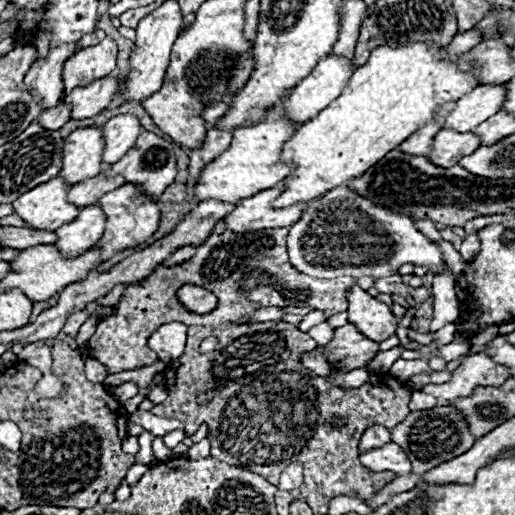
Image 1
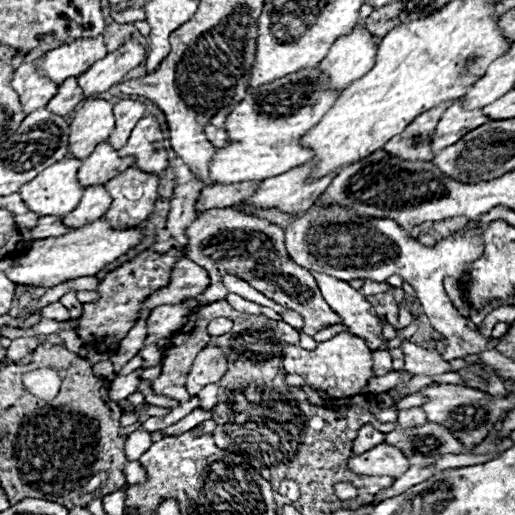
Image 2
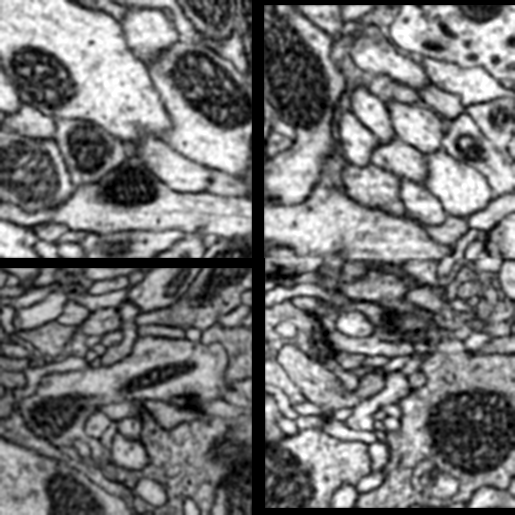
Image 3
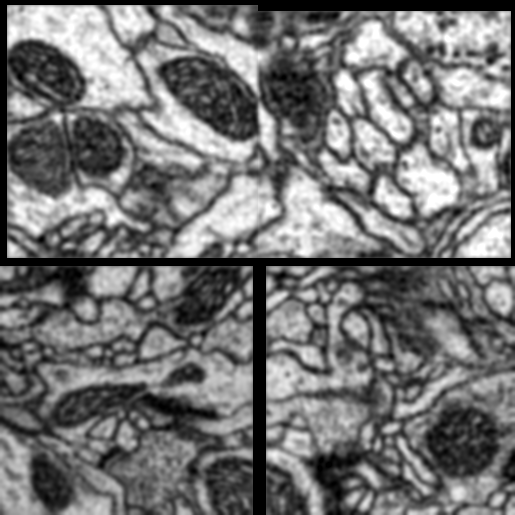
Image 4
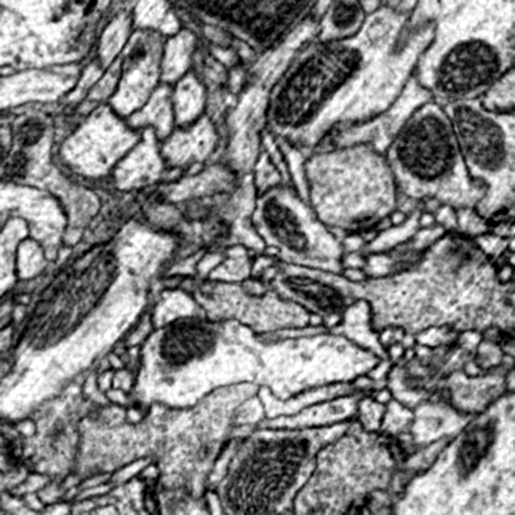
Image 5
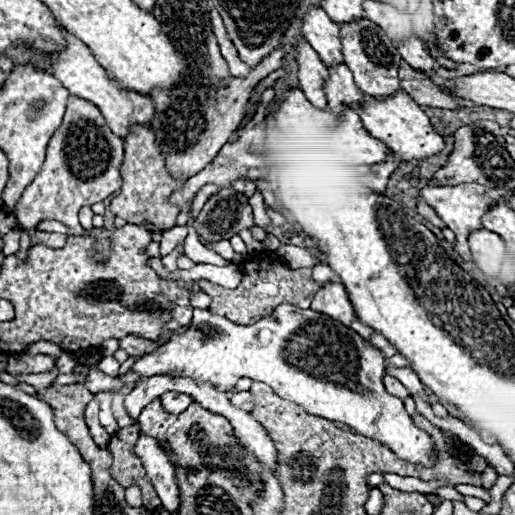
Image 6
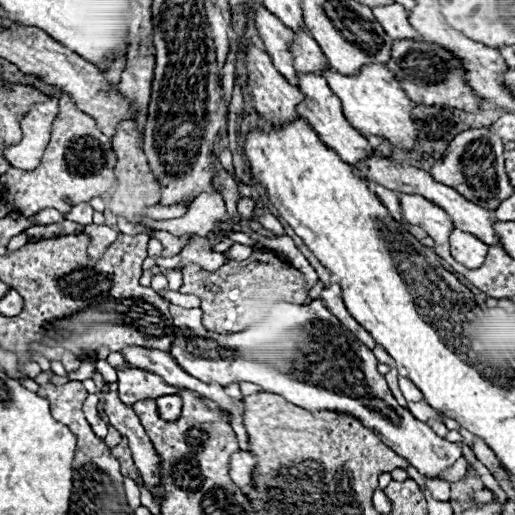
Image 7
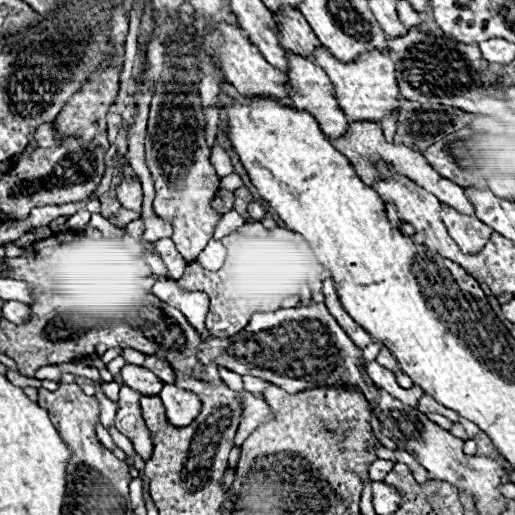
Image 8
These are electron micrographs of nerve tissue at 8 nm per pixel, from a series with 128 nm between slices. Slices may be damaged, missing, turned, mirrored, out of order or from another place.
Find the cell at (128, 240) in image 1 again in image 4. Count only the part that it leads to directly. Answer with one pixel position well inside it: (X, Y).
(350, 176)

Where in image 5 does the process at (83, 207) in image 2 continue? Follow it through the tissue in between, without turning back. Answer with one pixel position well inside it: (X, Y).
(143, 166)

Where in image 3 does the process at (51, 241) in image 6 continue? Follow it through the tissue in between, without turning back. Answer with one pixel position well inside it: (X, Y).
(52, 232)

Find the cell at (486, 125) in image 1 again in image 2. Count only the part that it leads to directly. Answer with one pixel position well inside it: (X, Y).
(508, 107)

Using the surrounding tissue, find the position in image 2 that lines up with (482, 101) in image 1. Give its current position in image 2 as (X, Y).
(475, 92)

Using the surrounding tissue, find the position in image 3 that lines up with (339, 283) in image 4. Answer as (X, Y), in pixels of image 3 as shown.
(334, 275)

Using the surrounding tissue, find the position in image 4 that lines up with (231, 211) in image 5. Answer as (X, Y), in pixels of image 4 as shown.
(286, 216)

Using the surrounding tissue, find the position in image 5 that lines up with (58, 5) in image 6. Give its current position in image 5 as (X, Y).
(444, 22)

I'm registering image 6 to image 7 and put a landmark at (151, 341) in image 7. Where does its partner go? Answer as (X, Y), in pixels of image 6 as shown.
(168, 336)

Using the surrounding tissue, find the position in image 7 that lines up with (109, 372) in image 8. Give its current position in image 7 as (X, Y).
(105, 368)

